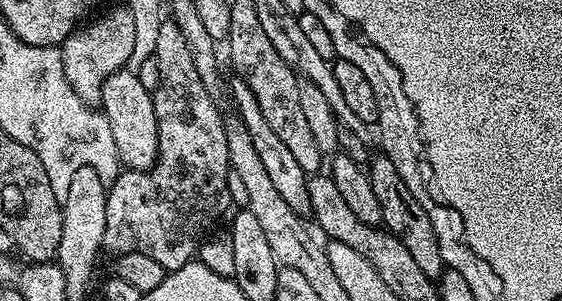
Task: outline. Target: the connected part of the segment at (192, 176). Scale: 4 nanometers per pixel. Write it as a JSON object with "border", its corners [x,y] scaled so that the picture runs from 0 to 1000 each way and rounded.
{"border":[[[292,63],[279,103],[272,216],[283,226],[283,286],[274,286],[272,296],[283,439],[283,525],[265,565],[219,568],[196,605],[187,688],[183,827],[205,841],[203,847],[265,847],[265,860],[279,860],[286,887],[310,900],[335,877],[352,844],[356,817],[375,774],[374,761],[397,718],[406,718],[404,694],[413,691],[404,605],[411,542],[404,488],[404,419],[395,409],[397,375],[391,352],[374,329],[370,302],[365,302],[322,90],[306,63]]]}

